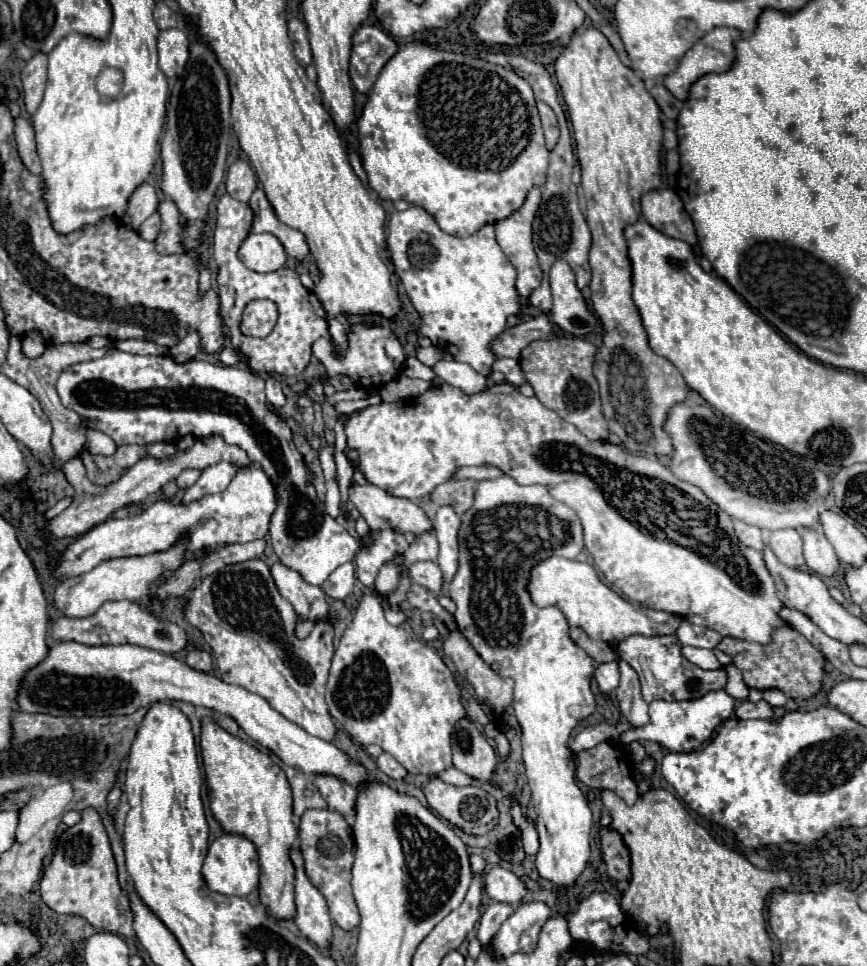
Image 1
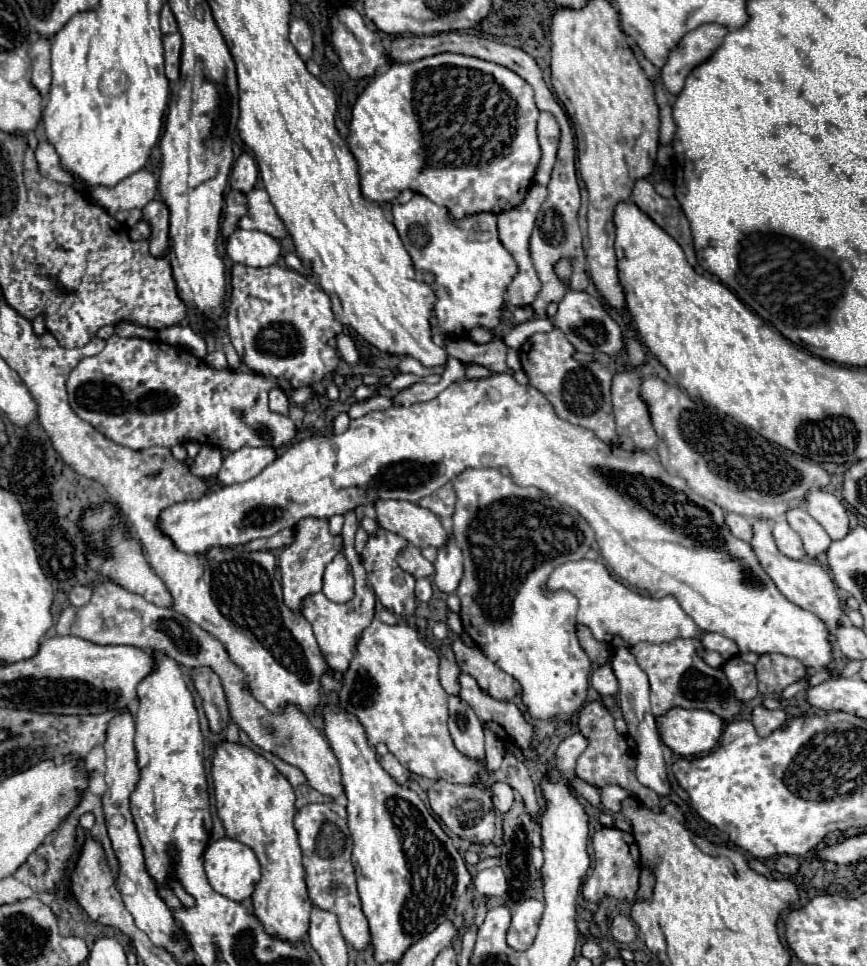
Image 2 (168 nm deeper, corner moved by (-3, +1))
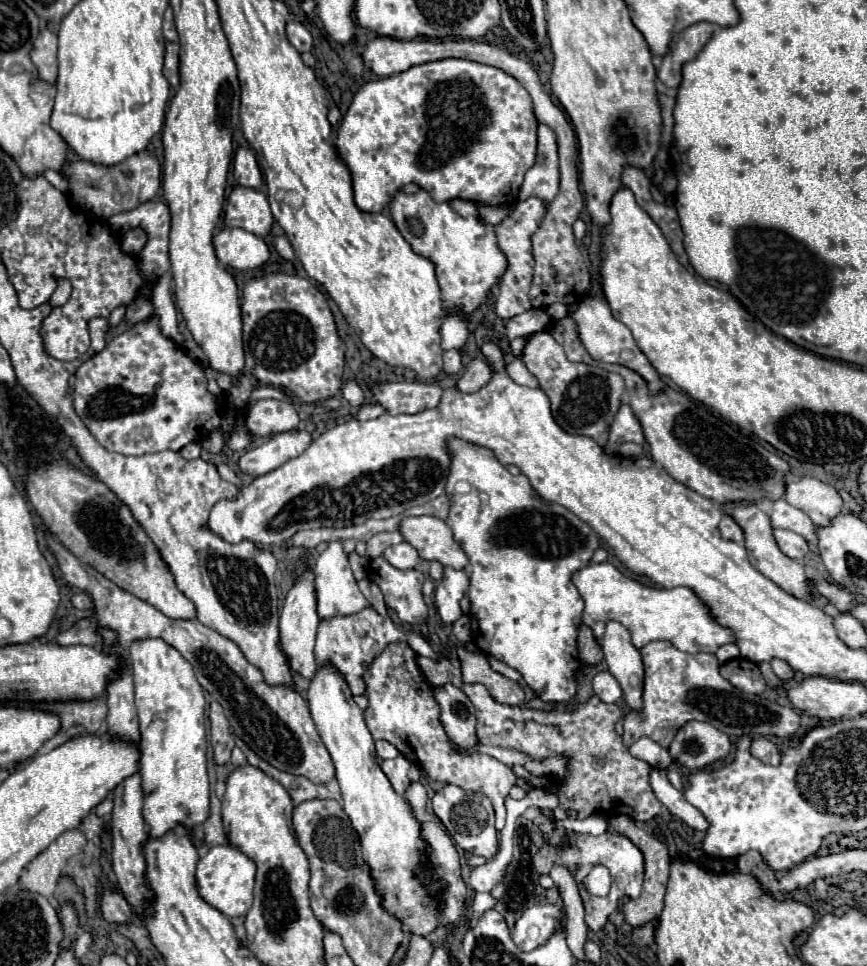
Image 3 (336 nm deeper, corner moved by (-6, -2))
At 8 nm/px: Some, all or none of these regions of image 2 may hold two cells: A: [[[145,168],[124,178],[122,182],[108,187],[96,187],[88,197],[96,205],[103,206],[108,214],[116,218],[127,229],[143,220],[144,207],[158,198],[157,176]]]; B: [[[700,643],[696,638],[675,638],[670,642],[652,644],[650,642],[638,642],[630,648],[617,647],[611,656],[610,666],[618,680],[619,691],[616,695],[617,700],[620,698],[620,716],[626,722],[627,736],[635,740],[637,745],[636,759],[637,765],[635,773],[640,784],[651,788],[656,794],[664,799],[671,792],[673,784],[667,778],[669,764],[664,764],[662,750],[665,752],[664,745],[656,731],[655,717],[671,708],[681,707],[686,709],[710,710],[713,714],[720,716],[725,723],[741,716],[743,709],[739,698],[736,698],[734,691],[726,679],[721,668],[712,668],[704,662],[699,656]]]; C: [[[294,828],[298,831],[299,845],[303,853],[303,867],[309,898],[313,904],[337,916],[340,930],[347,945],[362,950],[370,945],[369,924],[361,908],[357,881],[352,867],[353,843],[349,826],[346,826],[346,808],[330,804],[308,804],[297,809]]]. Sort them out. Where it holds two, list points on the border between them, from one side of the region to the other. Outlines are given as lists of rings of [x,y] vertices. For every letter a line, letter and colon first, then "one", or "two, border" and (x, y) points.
A: one
B: two, border (629, 648), (637, 665), (647, 676), (650, 711), (655, 716)
C: one

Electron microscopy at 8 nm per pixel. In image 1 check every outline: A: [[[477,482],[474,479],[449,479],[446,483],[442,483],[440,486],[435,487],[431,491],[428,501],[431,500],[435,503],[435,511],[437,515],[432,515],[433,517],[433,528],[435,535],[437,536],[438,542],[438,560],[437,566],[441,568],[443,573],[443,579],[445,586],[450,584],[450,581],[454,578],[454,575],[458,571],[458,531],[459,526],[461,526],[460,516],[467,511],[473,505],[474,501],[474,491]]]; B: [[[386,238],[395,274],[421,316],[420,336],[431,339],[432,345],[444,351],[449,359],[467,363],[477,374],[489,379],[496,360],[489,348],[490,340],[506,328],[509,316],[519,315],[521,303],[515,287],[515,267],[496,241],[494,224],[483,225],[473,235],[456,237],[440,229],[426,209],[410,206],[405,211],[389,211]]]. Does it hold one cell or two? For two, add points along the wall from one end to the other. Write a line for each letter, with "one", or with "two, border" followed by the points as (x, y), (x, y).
A: two, border (435, 509), (447, 505), (459, 516)
B: one

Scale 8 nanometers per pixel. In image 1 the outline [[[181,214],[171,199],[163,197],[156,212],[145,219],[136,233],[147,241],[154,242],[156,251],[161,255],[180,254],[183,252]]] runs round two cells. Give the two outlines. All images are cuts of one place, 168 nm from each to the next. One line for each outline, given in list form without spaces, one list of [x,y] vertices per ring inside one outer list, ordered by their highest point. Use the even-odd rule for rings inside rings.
[[[163,197],[157,205],[156,212],[161,221],[161,229],[154,239],[156,251],[161,255],[180,254],[183,252],[182,229],[184,227],[181,214],[171,199]]]
[[[157,212],[150,215],[148,219],[145,219],[136,233],[138,233],[142,238],[147,241],[154,242],[157,238],[161,229],[161,221]]]

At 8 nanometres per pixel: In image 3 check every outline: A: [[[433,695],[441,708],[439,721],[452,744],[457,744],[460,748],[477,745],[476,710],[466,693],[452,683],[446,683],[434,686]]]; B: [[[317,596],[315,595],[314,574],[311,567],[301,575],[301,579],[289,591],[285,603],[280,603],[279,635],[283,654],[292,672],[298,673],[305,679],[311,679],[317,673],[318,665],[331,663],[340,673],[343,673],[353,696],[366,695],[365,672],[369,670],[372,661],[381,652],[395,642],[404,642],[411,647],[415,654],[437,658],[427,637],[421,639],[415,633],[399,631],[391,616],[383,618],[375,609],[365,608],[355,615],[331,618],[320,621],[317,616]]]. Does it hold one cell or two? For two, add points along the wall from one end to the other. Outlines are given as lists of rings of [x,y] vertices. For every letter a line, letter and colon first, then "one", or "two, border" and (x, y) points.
A: one
B: two, border (320, 621), (317, 625), (313, 647), (314, 658), (318, 664)

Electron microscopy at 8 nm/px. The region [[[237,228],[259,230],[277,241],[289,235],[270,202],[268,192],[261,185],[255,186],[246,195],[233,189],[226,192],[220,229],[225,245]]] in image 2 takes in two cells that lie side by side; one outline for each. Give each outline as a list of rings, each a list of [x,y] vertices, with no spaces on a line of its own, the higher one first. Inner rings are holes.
[[[255,186],[246,194],[246,198],[249,206],[248,213],[239,220],[238,228],[259,230],[277,241],[284,240],[289,235],[263,186]]]
[[[230,189],[225,195],[225,205],[221,221],[221,234],[223,243],[227,245],[228,238],[238,228],[238,222],[248,213],[248,200],[245,194]]]

